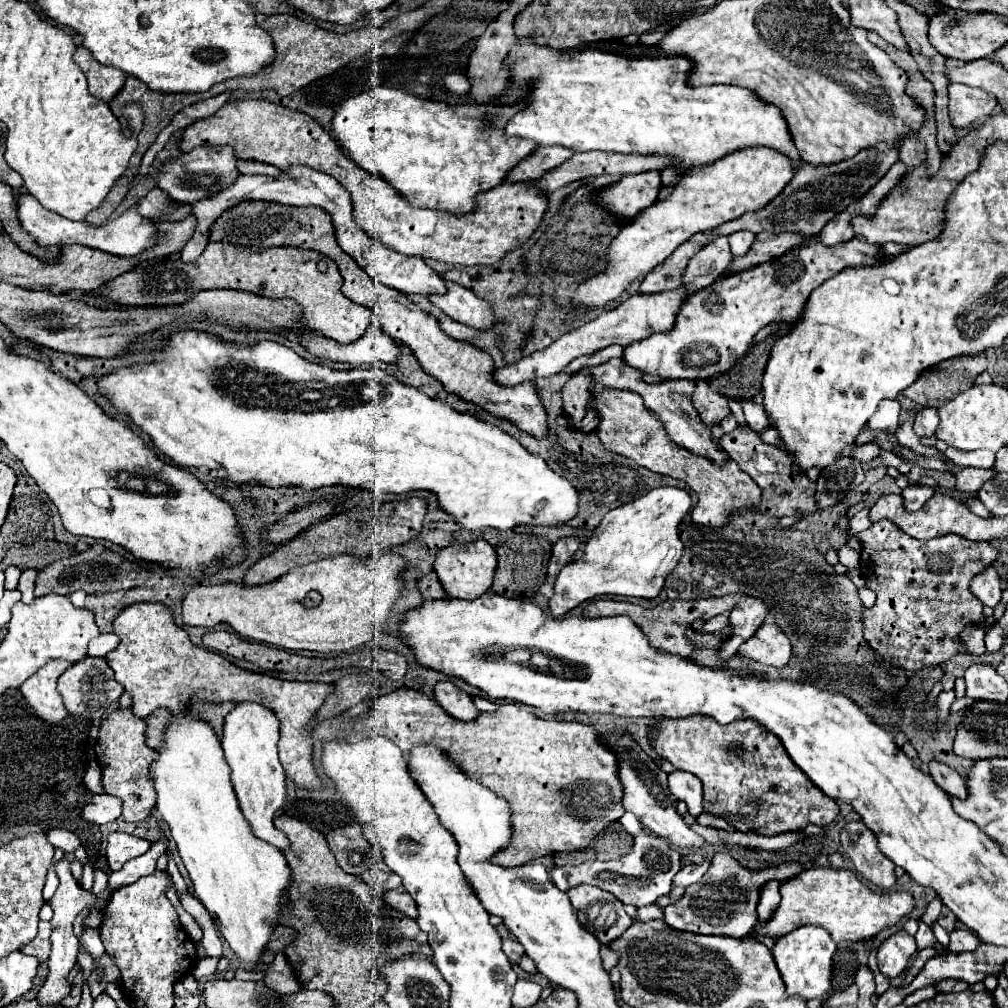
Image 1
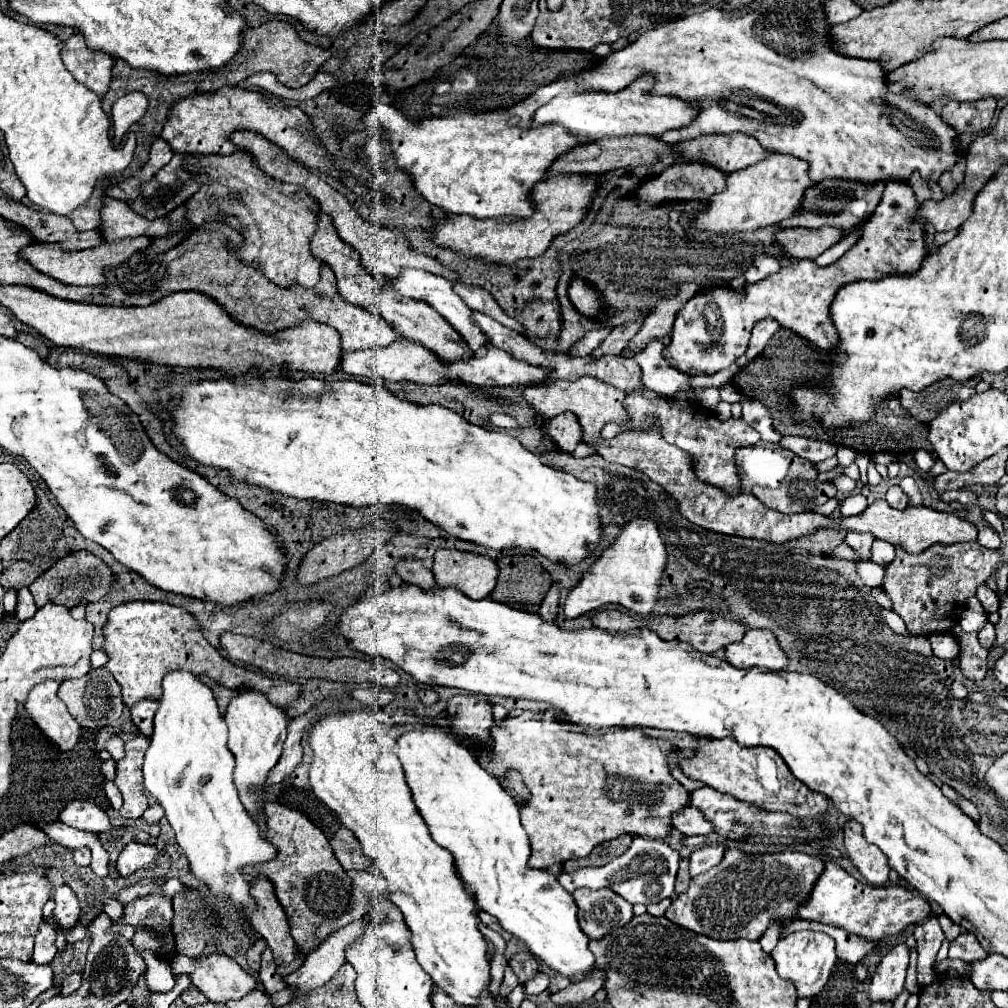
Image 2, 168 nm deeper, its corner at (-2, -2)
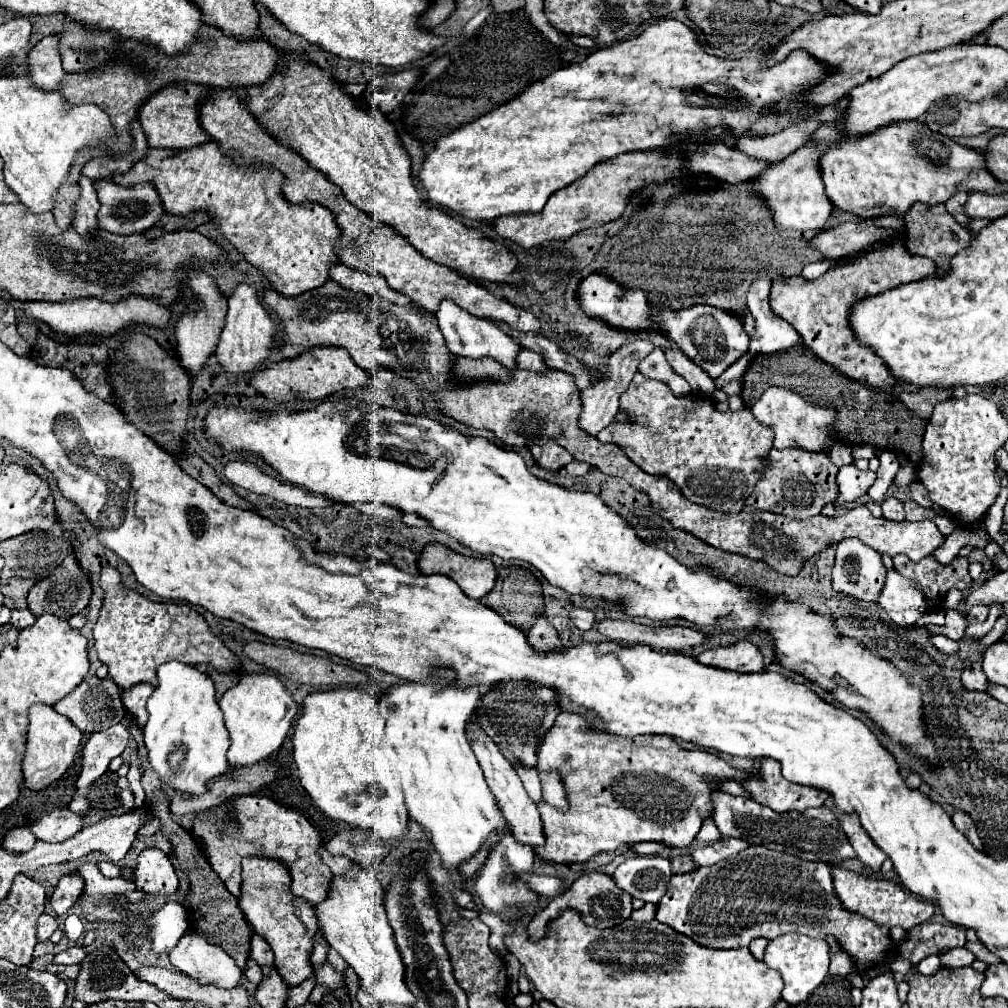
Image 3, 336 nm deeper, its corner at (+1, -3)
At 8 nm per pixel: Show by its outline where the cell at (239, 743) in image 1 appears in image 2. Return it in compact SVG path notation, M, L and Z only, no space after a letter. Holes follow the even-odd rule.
M240 691L234 699L230 699L226 715L224 715L228 729L230 729L230 739L228 739L228 749L236 757L236 771L234 771L234 783L238 787L240 799L244 807L250 813L260 811L258 807L258 797L260 791L252 791L254 785L262 785L270 773L270 769L276 765L276 761L282 755L282 743L288 733L288 717L286 711L272 705L266 695L260 691Z

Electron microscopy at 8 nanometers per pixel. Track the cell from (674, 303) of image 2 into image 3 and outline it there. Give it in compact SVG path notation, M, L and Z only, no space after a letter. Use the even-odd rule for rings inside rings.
M635 340L635 342L623 344L617 352L611 354L607 372L601 376L601 380L597 380L593 386L589 386L589 388L585 388L585 390L581 392L581 396L583 396L581 426L583 426L585 432L589 432L591 436L597 436L597 432L603 430L603 426L607 426L611 420L615 420L615 414L617 414L617 410L619 410L619 396L627 390L627 382L631 382L633 374L637 372L637 366L639 366L641 358L645 358L653 348L655 348L653 342Z

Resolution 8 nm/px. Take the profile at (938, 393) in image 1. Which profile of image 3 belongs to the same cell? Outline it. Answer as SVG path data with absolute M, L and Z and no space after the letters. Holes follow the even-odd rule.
M921 388L917 392L901 392L899 400L915 412L919 418L931 418L931 412L937 402L947 400L953 396L953 390L941 390L941 388Z

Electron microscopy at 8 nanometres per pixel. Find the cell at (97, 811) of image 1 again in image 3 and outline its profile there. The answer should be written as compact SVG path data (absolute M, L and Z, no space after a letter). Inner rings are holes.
M57 808L49 812L47 816L39 818L37 822L31 824L31 832L39 840L47 842L59 842L75 836L85 822L83 814L77 814L69 808Z

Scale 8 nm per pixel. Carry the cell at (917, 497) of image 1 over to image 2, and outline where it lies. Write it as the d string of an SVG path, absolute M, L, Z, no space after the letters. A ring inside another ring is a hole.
M894 485L886 493L886 503L894 509L906 509L908 507L908 497L904 495L904 491L898 485Z

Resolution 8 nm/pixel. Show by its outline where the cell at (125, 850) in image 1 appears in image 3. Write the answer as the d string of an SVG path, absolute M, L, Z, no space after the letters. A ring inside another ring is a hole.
M145 848L133 870L133 882L139 890L149 894L173 894L177 890L177 876L169 856L157 848Z

